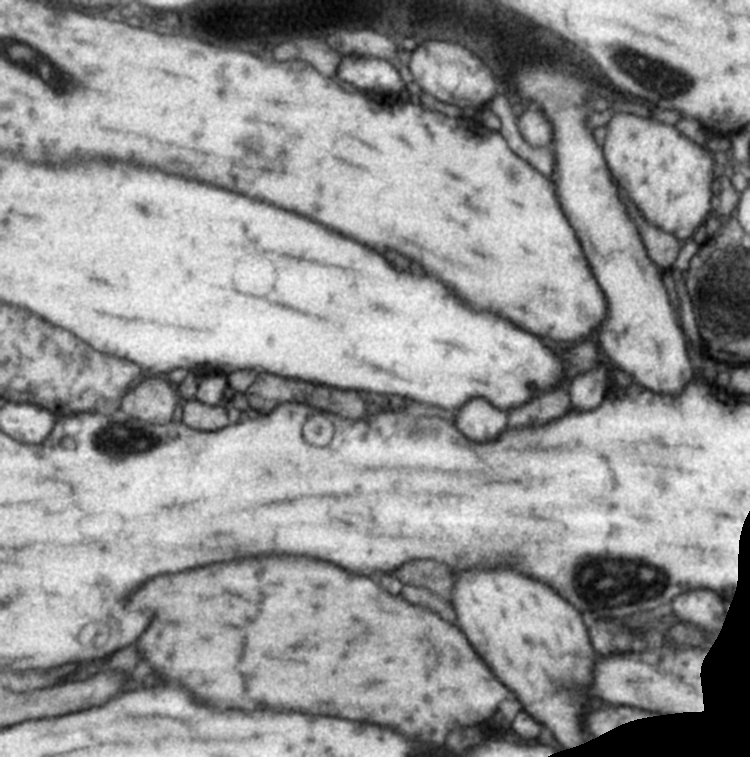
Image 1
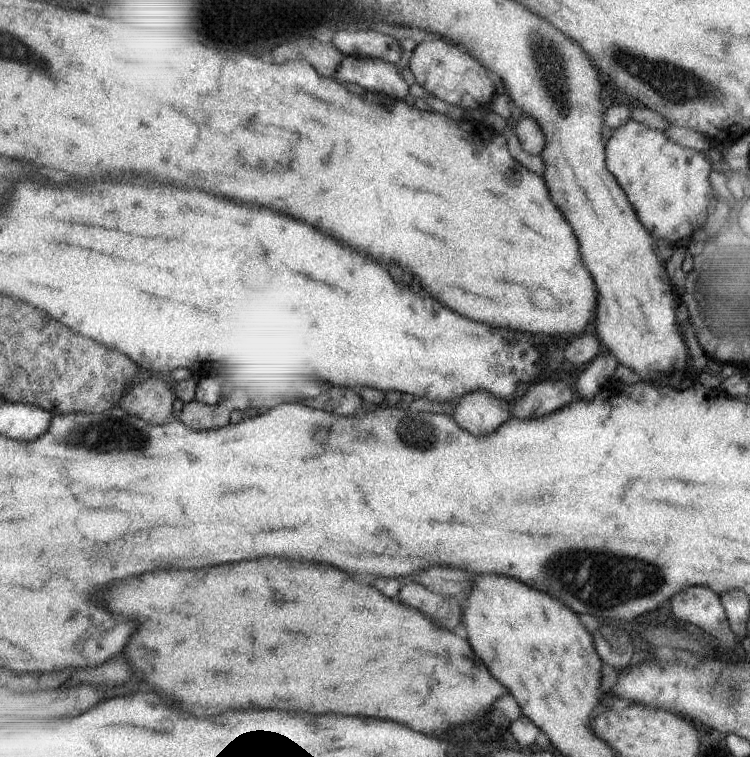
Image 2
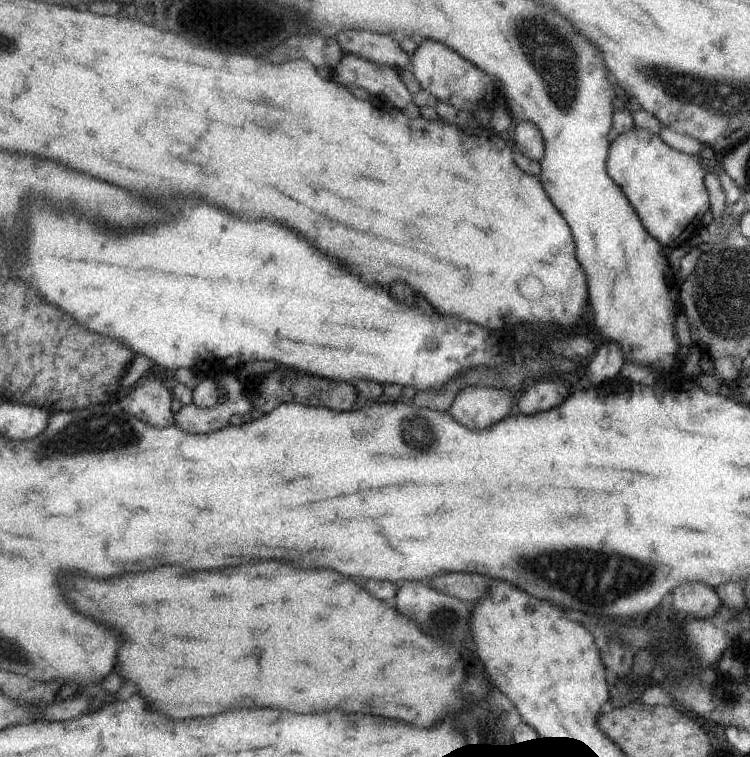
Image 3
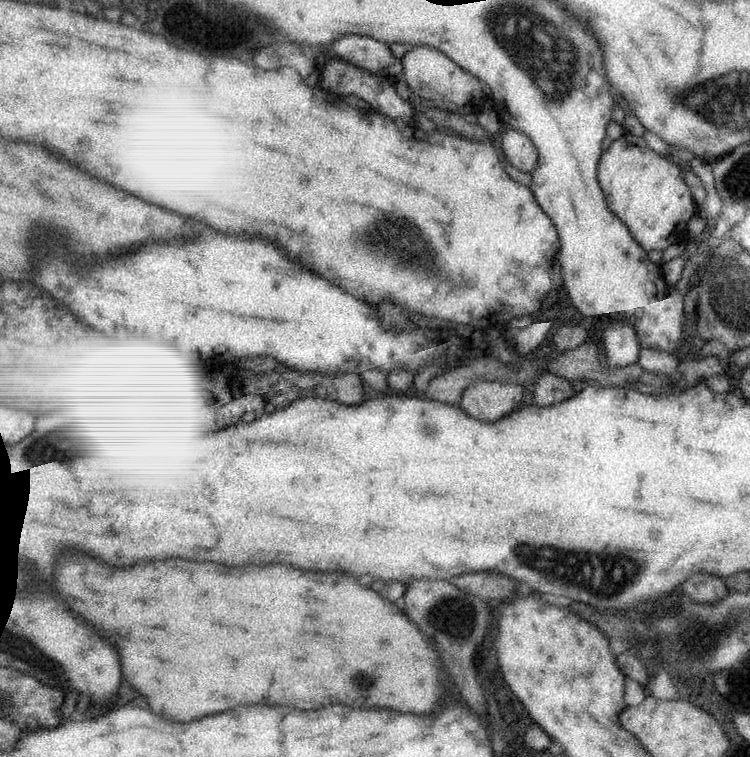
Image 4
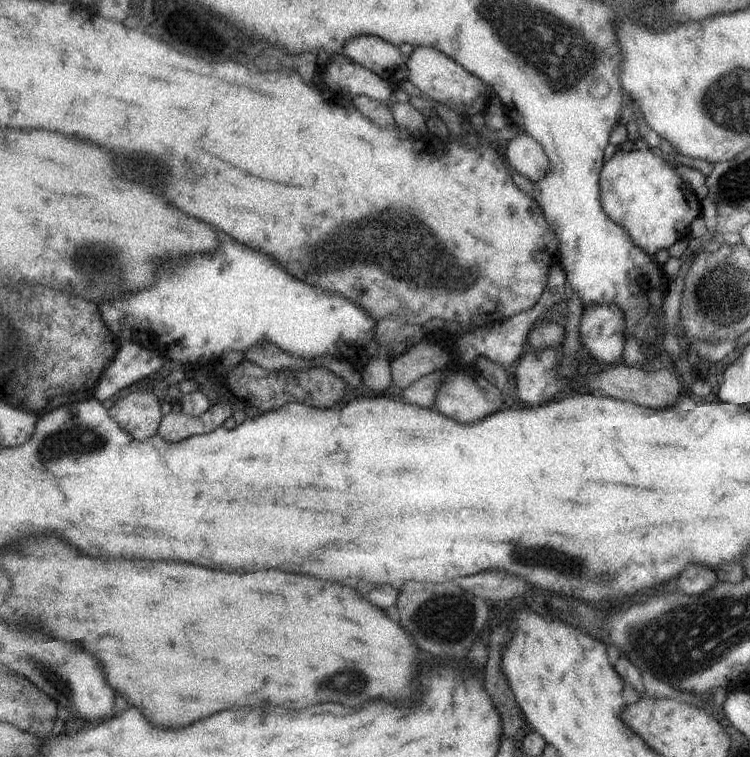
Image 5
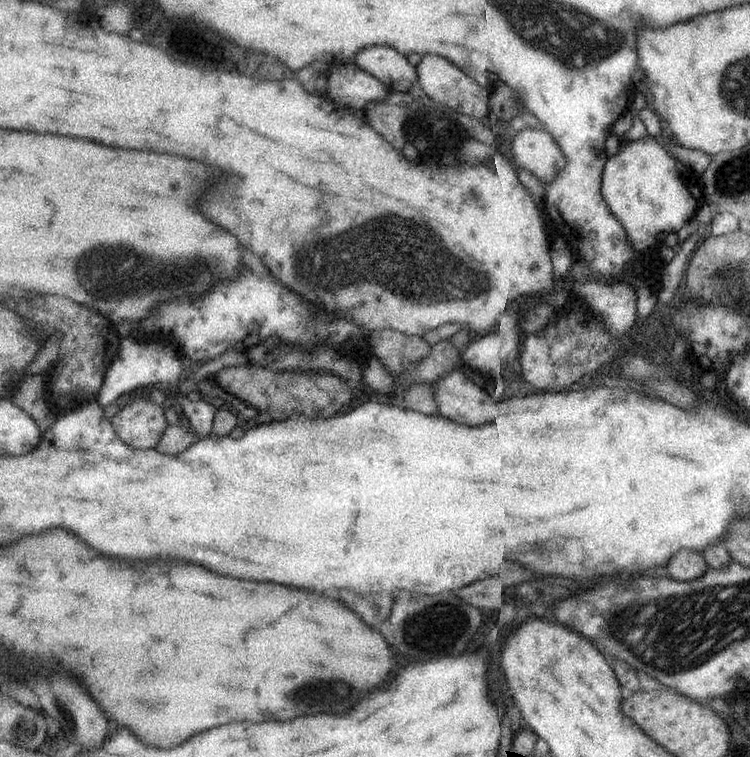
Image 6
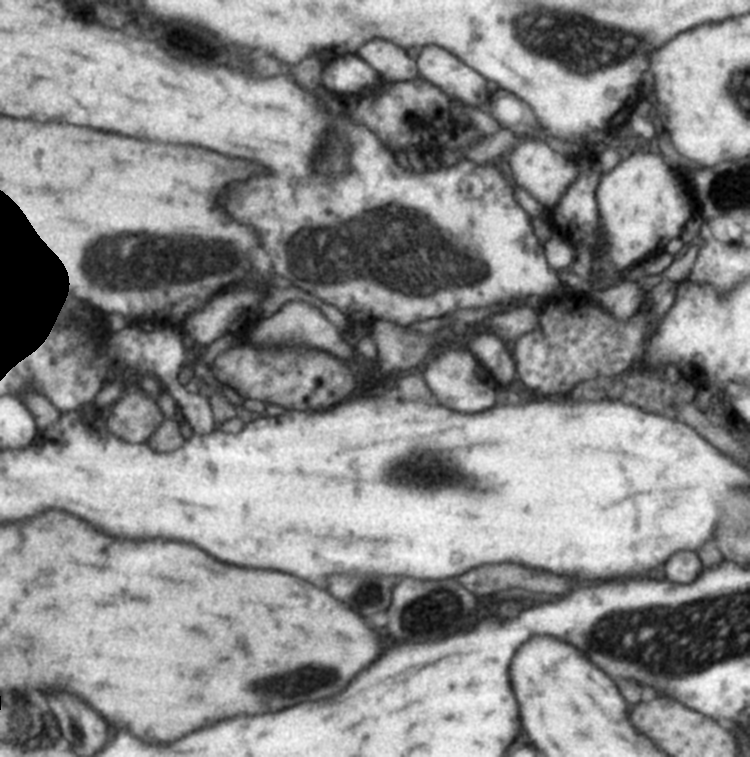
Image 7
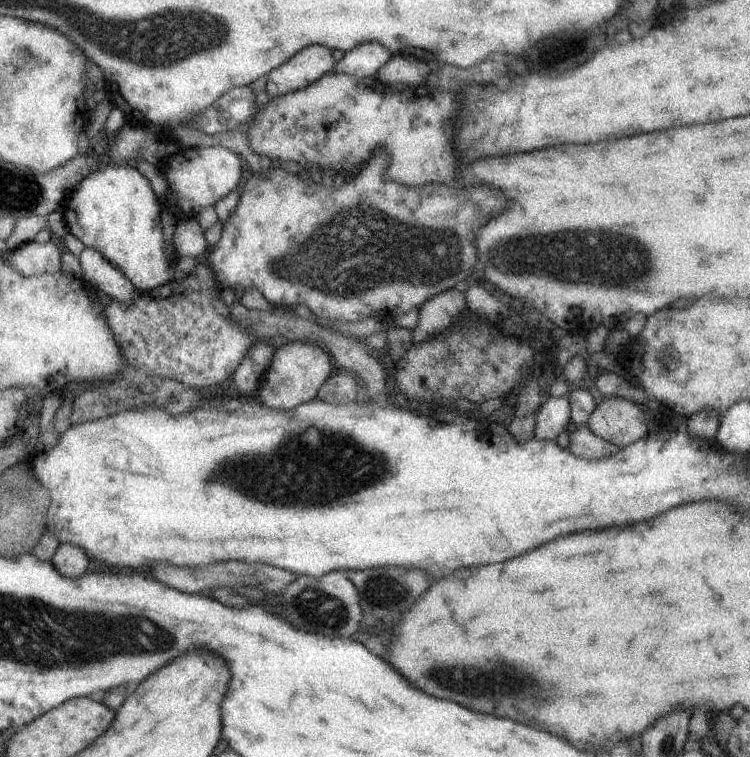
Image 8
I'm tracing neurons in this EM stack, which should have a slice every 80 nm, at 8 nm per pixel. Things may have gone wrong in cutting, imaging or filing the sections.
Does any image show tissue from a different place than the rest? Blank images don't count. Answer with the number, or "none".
none

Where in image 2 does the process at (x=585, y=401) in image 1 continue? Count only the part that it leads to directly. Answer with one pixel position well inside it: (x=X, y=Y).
(x=603, y=367)

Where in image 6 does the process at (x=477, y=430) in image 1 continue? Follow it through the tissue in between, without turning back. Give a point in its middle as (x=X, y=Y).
(x=464, y=399)

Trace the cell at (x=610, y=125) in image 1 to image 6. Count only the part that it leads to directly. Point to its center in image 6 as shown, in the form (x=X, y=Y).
(x=644, y=186)

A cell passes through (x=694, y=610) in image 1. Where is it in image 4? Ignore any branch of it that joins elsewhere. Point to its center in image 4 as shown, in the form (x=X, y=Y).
(x=704, y=588)

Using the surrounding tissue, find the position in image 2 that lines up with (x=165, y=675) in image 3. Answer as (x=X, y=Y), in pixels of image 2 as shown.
(x=165, y=675)

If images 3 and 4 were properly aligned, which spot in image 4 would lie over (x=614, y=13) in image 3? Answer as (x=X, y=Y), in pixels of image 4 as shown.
(x=602, y=16)

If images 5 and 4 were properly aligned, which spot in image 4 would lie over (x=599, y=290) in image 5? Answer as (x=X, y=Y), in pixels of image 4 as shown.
(x=594, y=291)

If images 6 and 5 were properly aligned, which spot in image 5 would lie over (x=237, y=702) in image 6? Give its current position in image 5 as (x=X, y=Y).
(x=244, y=690)

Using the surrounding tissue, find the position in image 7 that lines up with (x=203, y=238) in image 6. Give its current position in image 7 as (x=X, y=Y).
(x=203, y=228)

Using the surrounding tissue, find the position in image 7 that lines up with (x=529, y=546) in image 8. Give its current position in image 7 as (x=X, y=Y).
(x=220, y=546)

